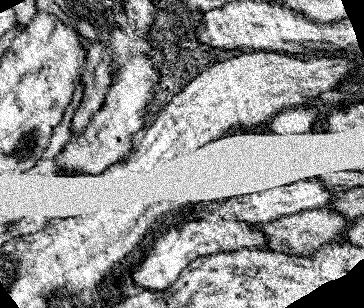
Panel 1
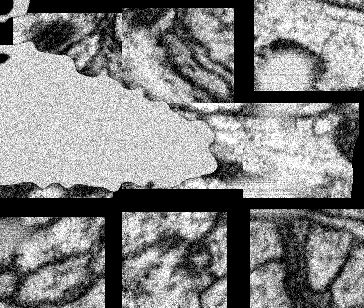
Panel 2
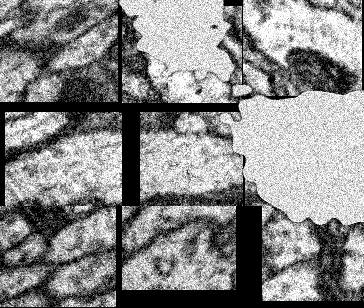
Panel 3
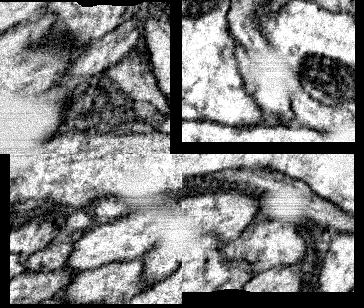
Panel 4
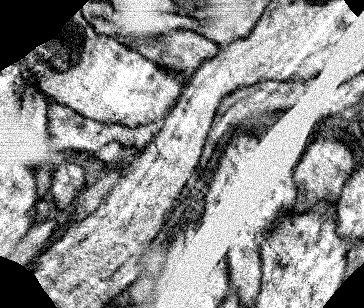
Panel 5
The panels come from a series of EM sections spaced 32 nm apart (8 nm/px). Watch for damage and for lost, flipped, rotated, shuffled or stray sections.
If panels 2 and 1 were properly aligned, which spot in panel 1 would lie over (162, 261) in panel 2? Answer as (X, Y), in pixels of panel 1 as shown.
(213, 269)

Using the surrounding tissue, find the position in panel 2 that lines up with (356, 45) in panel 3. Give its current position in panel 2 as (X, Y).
(338, 32)

